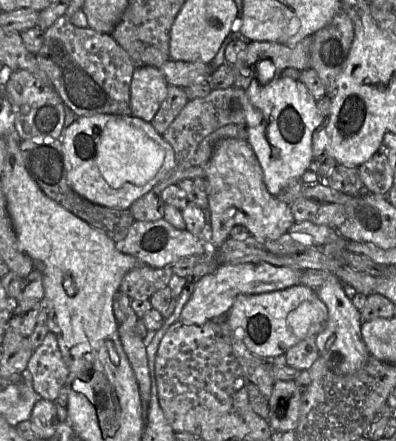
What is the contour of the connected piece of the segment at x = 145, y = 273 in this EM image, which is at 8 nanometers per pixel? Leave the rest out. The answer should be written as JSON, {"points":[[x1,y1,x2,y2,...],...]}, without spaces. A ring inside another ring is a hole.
{"points":[[171,266,162,268,135,267,123,277,120,290,131,299,150,299,153,293,168,286,173,274]]}

